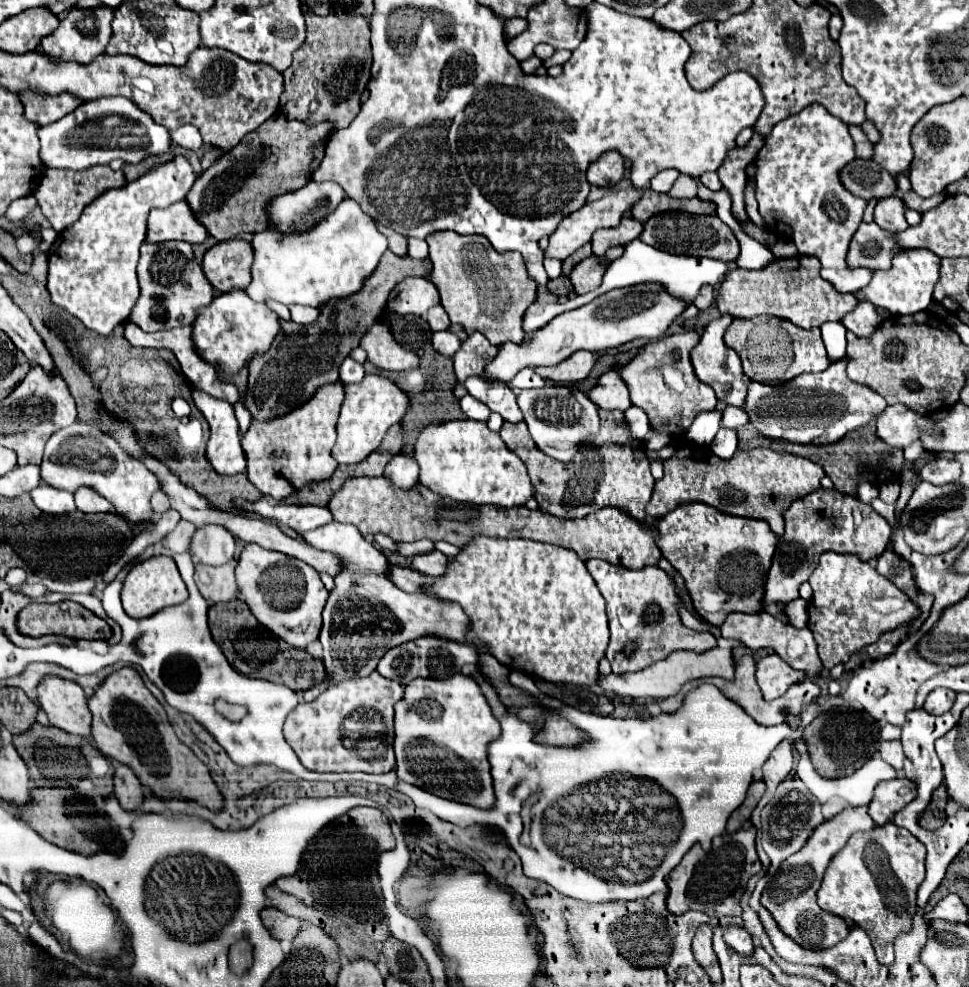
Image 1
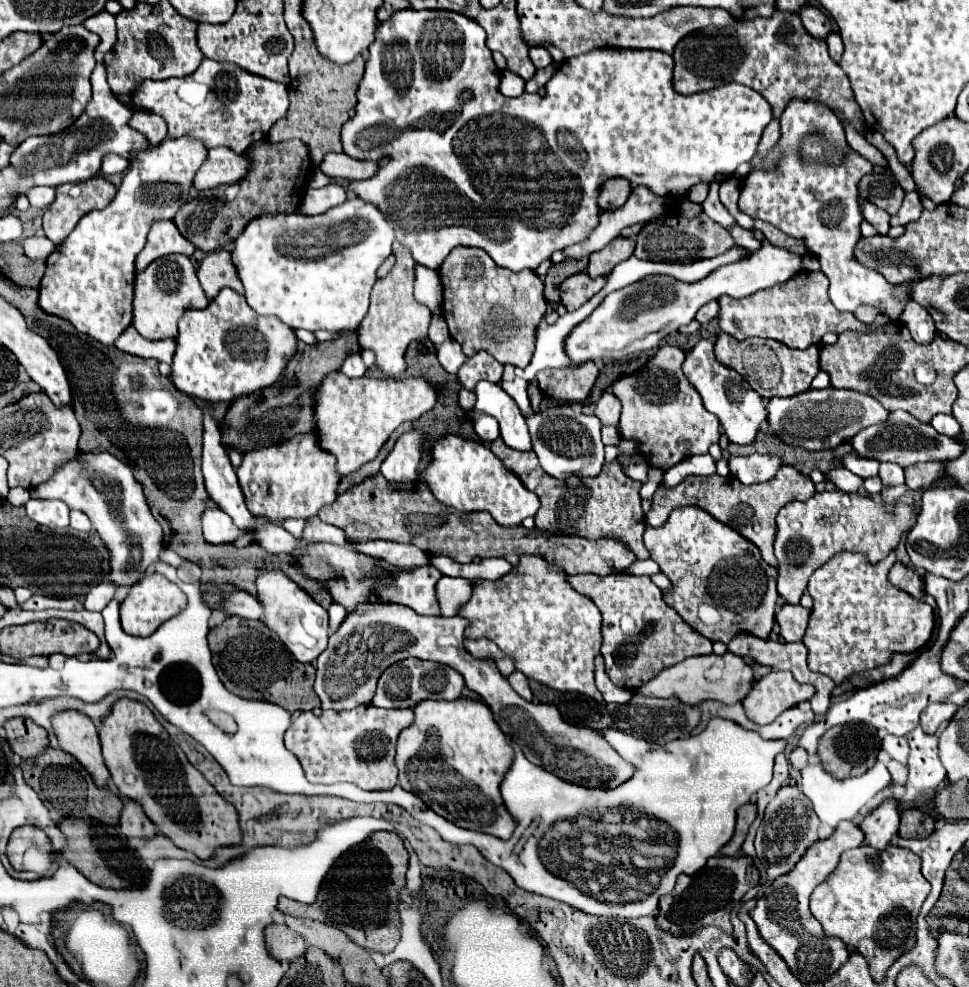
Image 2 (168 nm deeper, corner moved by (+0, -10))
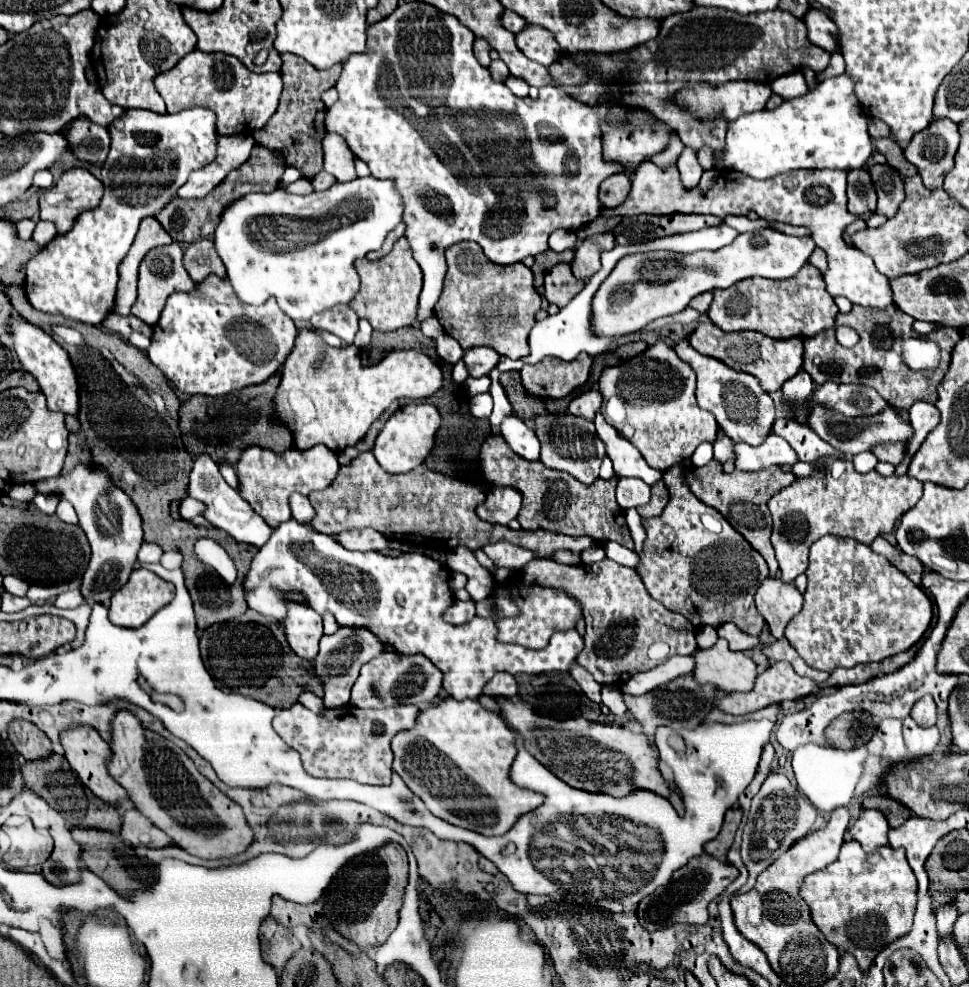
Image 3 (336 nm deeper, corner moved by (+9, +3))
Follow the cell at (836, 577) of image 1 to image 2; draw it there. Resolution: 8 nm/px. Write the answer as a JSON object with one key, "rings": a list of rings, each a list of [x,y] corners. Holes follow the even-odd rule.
{"rings":[[[844,551],[831,557],[823,567],[819,567],[811,579],[809,579],[809,595],[813,597],[813,609],[809,627],[805,631],[803,643],[809,649],[809,669],[823,673],[835,681],[835,685],[843,683],[849,675],[861,673],[873,667],[879,667],[889,661],[891,653],[911,653],[919,647],[923,647],[933,631],[933,609],[913,599],[911,595],[905,595],[905,591],[893,587],[887,581],[887,575],[893,564],[897,561],[894,551],[880,562],[871,564],[865,555]]]}

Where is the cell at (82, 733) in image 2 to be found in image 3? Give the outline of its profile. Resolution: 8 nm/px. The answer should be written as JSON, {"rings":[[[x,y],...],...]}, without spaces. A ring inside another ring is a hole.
{"rings":[[[74,726],[72,730],[62,732],[60,736],[62,748],[66,752],[66,760],[70,762],[72,770],[78,774],[78,778],[84,782],[84,786],[88,786],[92,790],[92,794],[96,794],[102,802],[106,800],[110,806],[118,806],[122,800],[128,800],[126,790],[110,776],[106,762],[110,758],[110,746],[100,738],[100,734],[96,730],[92,730],[90,726]]]}

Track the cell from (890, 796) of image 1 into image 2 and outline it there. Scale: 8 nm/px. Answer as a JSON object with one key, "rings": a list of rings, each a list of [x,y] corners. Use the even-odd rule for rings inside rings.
{"rings":[[[897,799],[881,801],[881,805],[875,807],[861,823],[867,843],[879,851],[891,843],[891,839],[897,833],[897,827],[899,827],[899,801]]]}

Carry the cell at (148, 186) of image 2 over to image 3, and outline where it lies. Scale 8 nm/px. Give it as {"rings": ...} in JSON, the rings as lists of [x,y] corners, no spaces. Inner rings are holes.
{"rings":[[[128,108],[116,122],[108,126],[110,134],[110,154],[102,166],[102,184],[104,188],[110,188],[116,192],[120,186],[132,188],[130,196],[104,196],[100,206],[82,212],[74,224],[74,228],[68,234],[56,236],[48,246],[44,246],[30,262],[28,262],[28,276],[24,292],[28,296],[28,302],[40,312],[48,314],[62,314],[74,320],[80,320],[84,324],[100,324],[110,310],[114,308],[114,296],[116,296],[116,284],[118,284],[118,264],[126,256],[128,248],[134,242],[134,236],[138,232],[138,224],[146,216],[158,214],[166,202],[176,196],[178,188],[188,180],[188,174],[192,170],[198,170],[206,164],[210,164],[216,158],[216,114],[208,108],[188,108],[178,114],[156,114],[150,110],[140,108]]]}

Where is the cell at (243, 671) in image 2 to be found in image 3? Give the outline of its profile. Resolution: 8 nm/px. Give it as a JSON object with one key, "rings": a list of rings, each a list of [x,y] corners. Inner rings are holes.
{"rings":[[[214,624],[202,632],[200,652],[214,684],[226,694],[238,692],[272,708],[296,704],[302,692],[314,692],[320,698],[324,694],[322,684],[312,680],[312,666],[300,660],[288,646],[282,624]]]}

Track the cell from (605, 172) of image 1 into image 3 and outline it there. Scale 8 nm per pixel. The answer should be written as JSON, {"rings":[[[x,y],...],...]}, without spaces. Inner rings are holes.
{"rings":[[[624,172],[612,174],[600,186],[600,202],[604,208],[616,208],[626,200],[628,192],[630,192],[630,178]]]}

